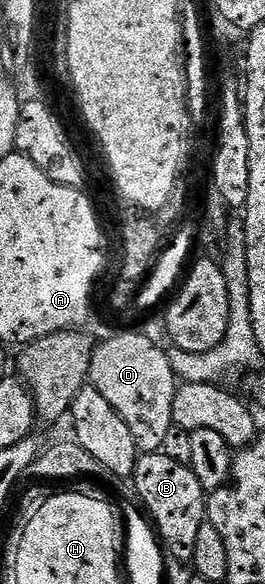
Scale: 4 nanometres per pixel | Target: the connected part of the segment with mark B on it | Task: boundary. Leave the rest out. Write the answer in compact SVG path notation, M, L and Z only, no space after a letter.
M142 453L139 454L138 464L132 476L133 483L134 491L138 494L137 502L152 520L165 554L171 560L172 558L193 560L200 525L208 522L206 517L208 492L202 488L200 481L196 481L196 473L192 473L189 465L172 461L172 457L167 455Z

